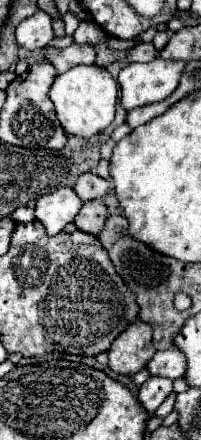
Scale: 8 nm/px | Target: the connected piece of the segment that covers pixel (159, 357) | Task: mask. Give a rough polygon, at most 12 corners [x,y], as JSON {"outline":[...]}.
{"outline":[[176,349],[156,351],[146,365],[150,377],[178,379],[184,357]]}

